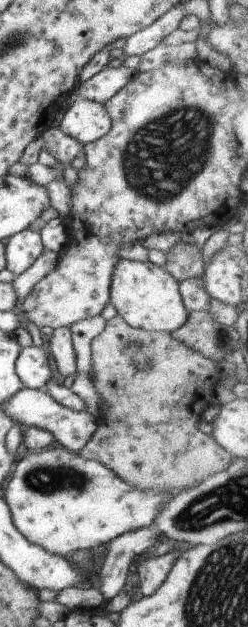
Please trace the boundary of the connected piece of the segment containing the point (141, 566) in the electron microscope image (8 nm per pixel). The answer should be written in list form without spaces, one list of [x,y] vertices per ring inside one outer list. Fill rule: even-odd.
[[[169,551],[157,557],[140,559],[138,565],[136,565],[139,579],[136,583],[136,589],[140,590],[144,596],[152,595],[166,581],[172,565],[176,563],[176,559],[180,555],[182,553],[178,551]]]

